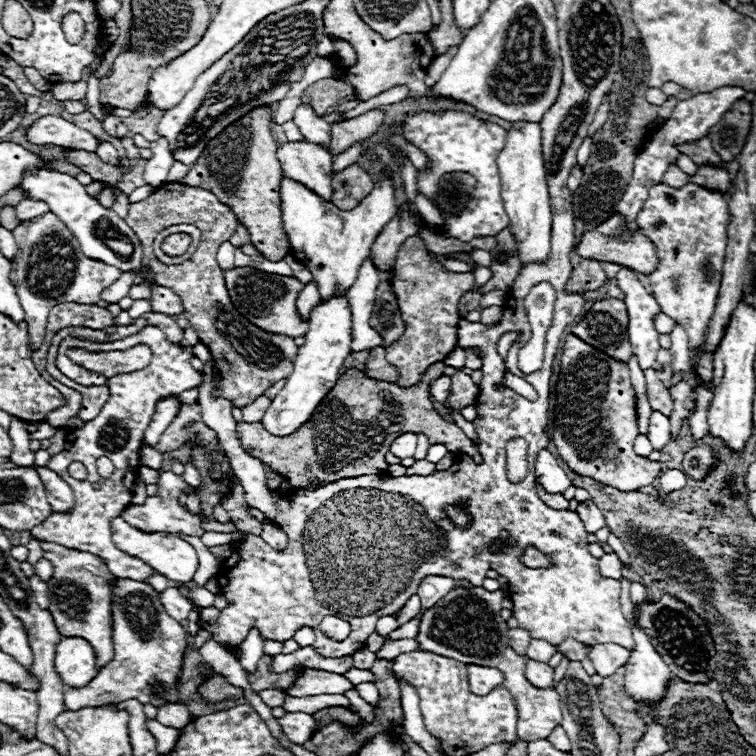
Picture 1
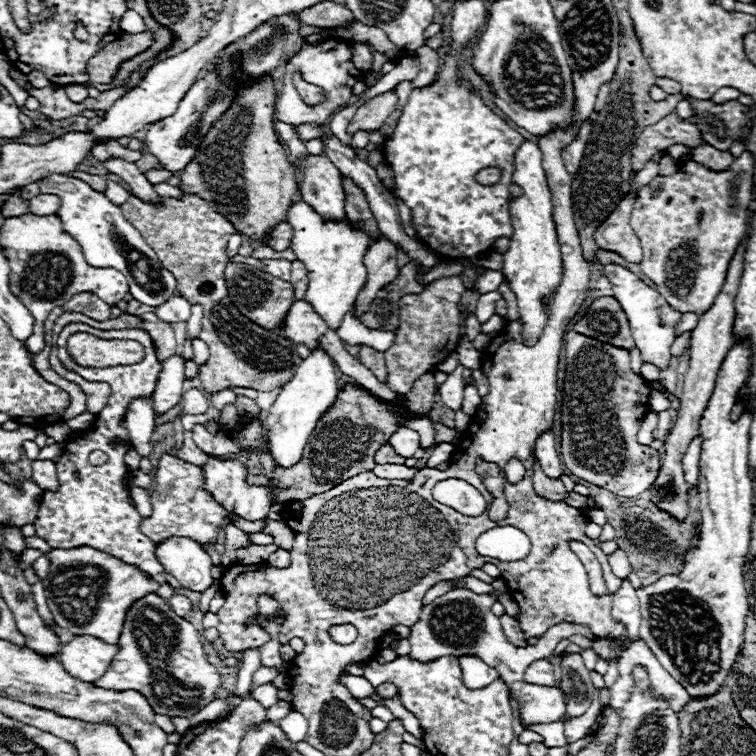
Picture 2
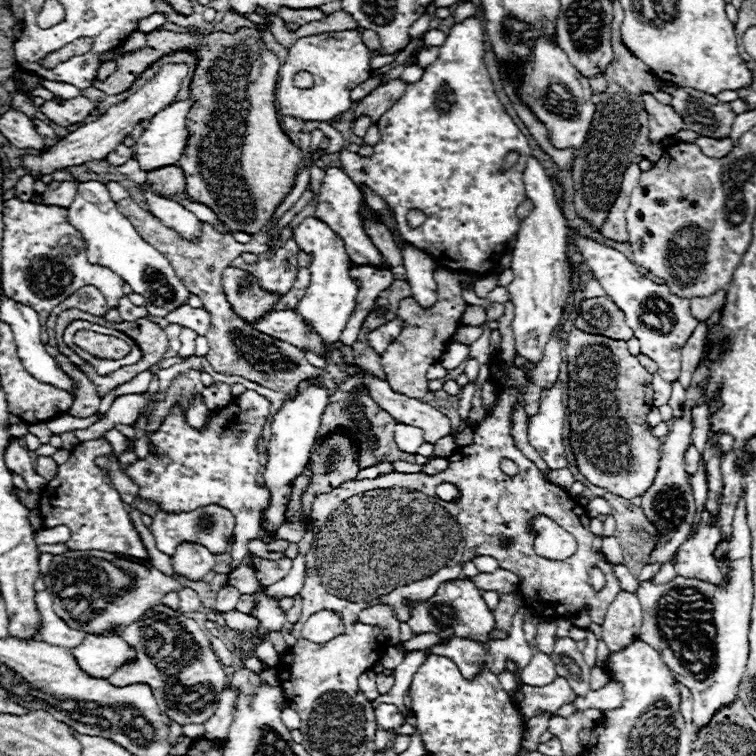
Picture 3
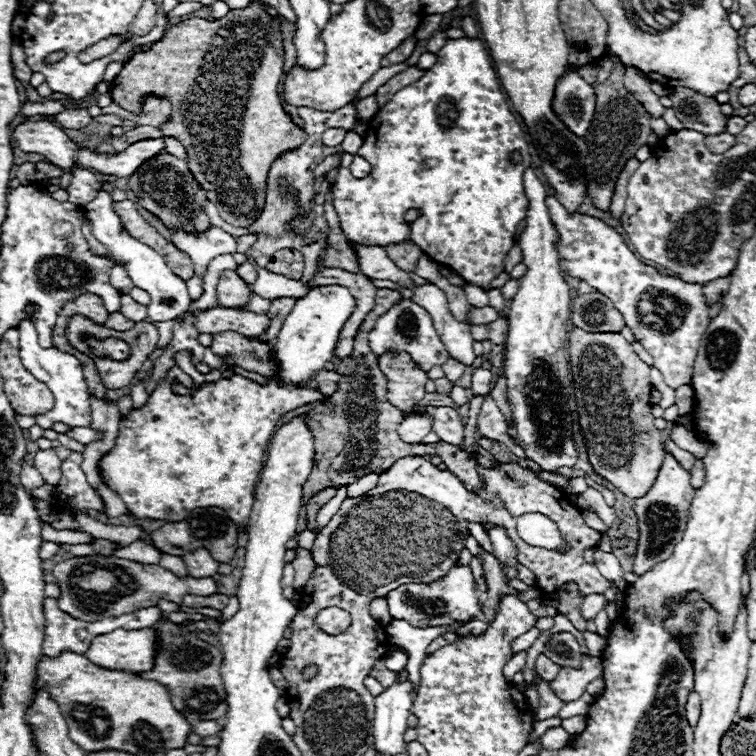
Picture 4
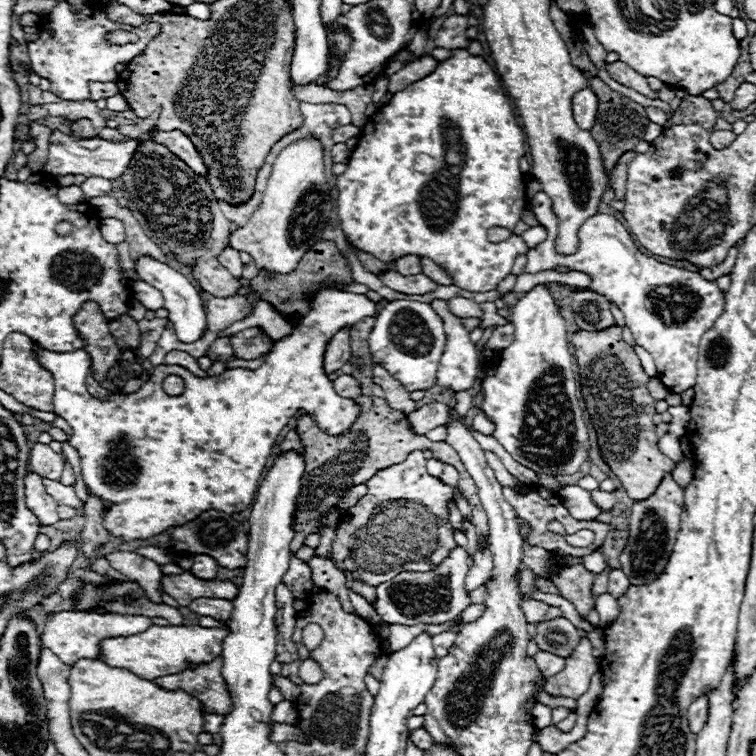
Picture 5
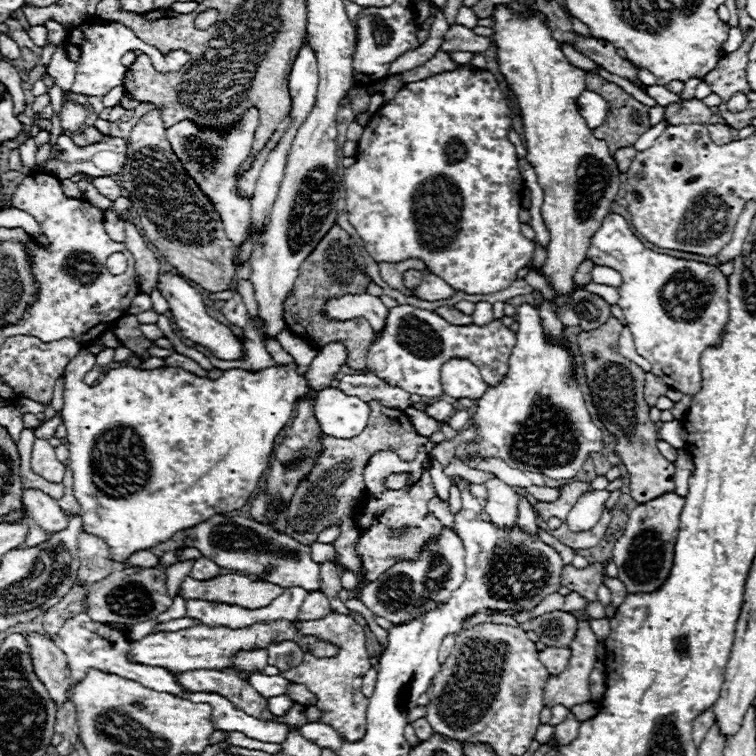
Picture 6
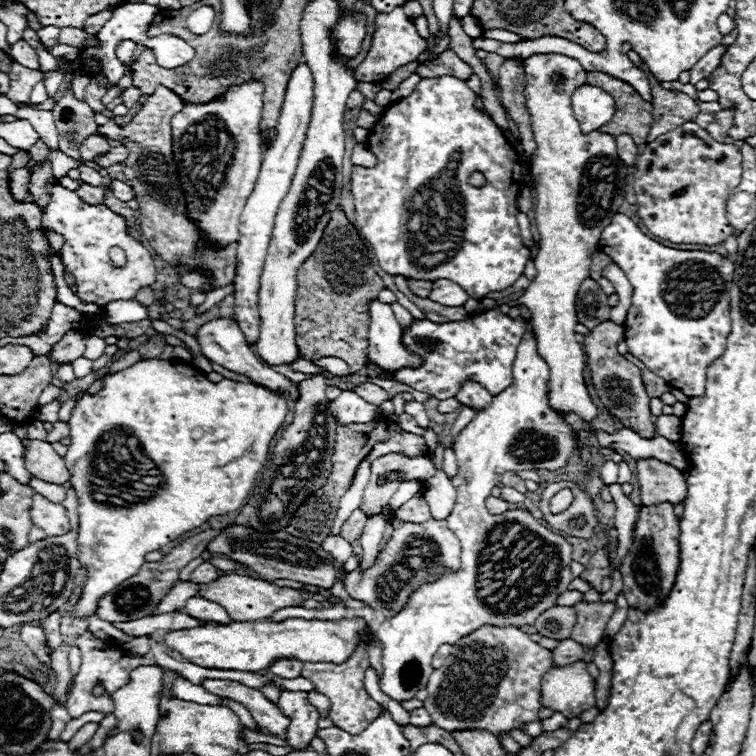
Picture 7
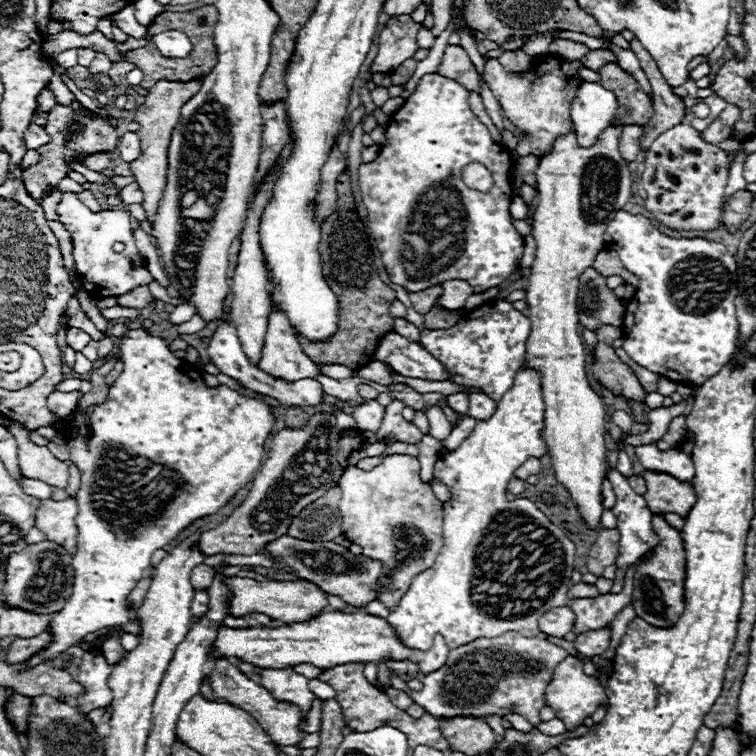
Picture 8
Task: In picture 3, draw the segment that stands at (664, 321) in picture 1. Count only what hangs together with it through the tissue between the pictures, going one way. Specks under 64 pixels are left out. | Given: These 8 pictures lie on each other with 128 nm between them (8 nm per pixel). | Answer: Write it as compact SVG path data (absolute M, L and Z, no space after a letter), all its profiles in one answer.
M718 290L716 294L712 294L712 298L694 298L690 302L690 314L702 322L706 320L714 310L718 310L724 302L724 296L726 296L726 290Z

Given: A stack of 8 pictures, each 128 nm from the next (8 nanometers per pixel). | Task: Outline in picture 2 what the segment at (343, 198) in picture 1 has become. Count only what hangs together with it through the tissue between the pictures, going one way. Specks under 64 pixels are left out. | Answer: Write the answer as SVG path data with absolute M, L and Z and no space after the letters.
M342 176L342 190L344 190L344 212L346 216L356 222L356 220L364 220L364 228L372 234L372 238L380 238L380 232L376 228L376 220L370 212L370 206L368 206L368 200L366 200L366 194L360 186L356 186L350 178L344 178Z

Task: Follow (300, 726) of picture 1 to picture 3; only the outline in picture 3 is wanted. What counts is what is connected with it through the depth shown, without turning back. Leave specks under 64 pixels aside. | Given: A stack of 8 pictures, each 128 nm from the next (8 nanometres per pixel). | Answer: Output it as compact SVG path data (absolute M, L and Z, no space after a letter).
M292 708L282 710L282 722L286 724L288 730L298 730L300 728L300 716Z

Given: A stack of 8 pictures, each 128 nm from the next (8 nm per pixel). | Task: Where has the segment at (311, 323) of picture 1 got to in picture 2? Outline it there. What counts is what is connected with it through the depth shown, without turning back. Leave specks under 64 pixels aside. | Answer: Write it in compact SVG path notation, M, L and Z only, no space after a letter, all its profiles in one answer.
M316 348L310 352L308 358L304 358L292 376L290 382L282 386L282 392L278 394L276 402L269 409L269 415L266 420L268 429L268 440L272 448L272 457L274 461L283 468L288 468L298 463L302 458L302 448L306 444L304 432L304 422L310 422L310 432L316 426L316 420L328 406L334 404L338 394L338 384L336 384L336 364L334 360L326 354L326 350Z

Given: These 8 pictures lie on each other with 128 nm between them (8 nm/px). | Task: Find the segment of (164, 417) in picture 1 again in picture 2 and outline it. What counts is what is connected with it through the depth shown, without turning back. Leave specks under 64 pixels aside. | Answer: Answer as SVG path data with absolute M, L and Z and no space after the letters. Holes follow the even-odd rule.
M192 306L192 316L186 326L186 338L196 340L200 334L200 328L202 328L202 306ZM170 356L164 360L164 370L160 372L160 382L156 386L156 394L152 396L154 402L154 412L166 414L170 408L174 408L184 390L182 390L182 376L184 376L184 358L180 356Z

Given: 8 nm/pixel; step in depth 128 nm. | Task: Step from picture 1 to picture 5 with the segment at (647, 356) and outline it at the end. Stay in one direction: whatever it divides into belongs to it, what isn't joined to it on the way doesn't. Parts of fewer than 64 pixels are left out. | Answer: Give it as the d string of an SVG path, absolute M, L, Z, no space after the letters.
M538 192L532 198L532 206L538 222L548 228L548 242L526 254L528 262L524 272L536 274L540 270L556 270L564 266L568 270L588 274L590 290L604 294L622 310L626 326L630 328L636 344L654 358L662 384L676 394L692 388L696 384L700 338L712 328L724 310L724 294L716 282L704 280L698 272L680 270L644 256L636 248L630 232L610 214L596 214L588 218L578 232L578 250L570 256L558 254L554 248L558 236L558 218L552 210L552 200L544 192Z

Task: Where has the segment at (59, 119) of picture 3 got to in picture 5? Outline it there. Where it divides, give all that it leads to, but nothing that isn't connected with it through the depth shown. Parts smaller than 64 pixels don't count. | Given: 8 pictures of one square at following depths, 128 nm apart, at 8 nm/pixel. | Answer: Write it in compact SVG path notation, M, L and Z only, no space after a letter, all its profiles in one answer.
M88 118L74 120L70 128L72 128L76 138L94 138L96 136L96 130L94 130L94 126L92 126L92 122Z

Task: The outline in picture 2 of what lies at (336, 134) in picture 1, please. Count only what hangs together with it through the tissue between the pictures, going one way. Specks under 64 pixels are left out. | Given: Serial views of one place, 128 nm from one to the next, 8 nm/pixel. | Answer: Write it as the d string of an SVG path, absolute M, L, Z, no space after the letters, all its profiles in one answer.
M394 90L380 94L378 98L370 100L368 104L364 104L352 118L352 122L348 124L348 134L356 134L358 130L364 132L374 132L380 130L384 120L394 112L398 102L397 94Z

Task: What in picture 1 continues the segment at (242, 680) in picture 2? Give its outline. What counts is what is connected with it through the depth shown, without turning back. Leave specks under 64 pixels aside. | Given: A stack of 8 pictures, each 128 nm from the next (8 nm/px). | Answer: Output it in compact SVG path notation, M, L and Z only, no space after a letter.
M252 628L248 632L248 636L244 638L242 642L242 658L240 658L240 664L246 672L252 672L262 656L262 650L264 650L264 638L260 636L260 632L256 628Z

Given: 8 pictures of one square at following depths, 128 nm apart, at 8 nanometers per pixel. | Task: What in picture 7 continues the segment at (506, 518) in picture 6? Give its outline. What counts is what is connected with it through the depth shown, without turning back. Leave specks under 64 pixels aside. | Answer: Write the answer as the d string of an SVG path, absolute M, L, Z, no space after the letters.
M502 486L502 488L500 488L500 498L506 500L506 502L510 502L510 504L520 504L520 502L526 500L524 494L520 494L518 490L508 488L508 486Z

